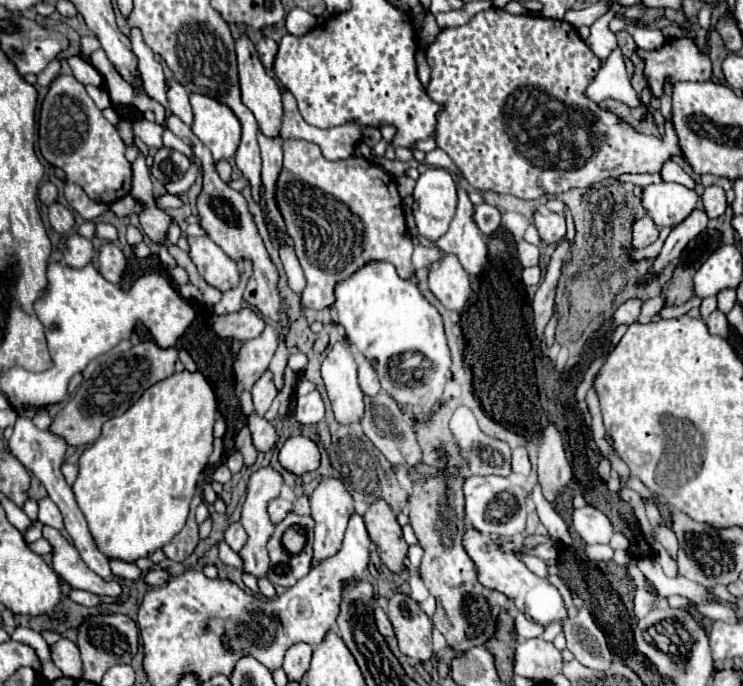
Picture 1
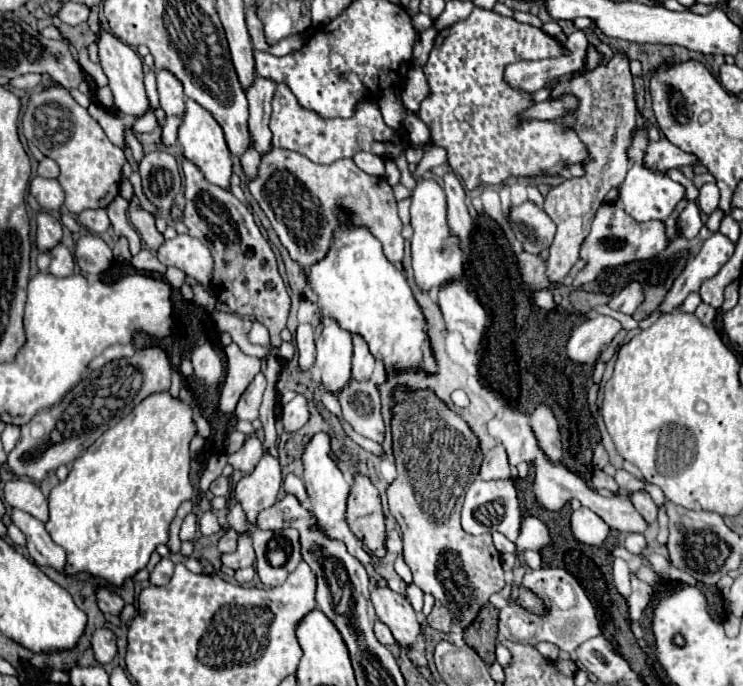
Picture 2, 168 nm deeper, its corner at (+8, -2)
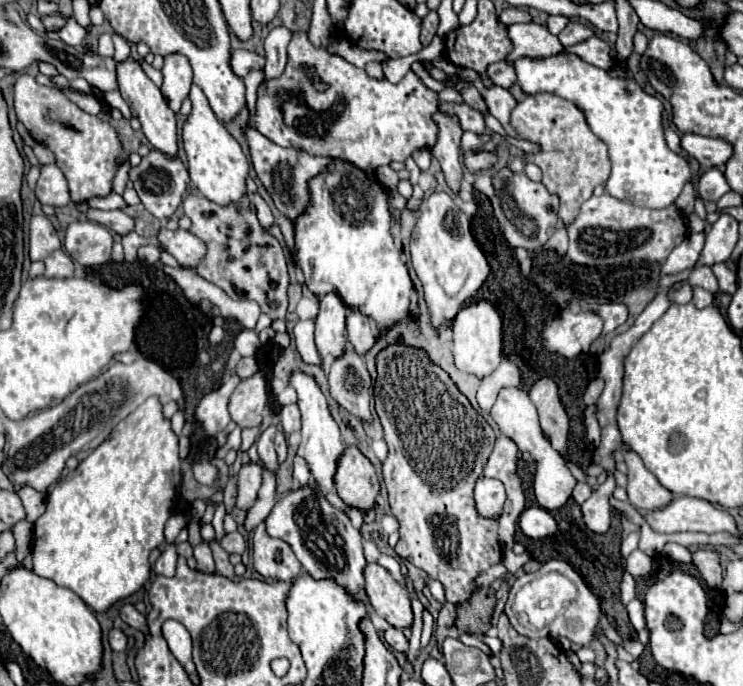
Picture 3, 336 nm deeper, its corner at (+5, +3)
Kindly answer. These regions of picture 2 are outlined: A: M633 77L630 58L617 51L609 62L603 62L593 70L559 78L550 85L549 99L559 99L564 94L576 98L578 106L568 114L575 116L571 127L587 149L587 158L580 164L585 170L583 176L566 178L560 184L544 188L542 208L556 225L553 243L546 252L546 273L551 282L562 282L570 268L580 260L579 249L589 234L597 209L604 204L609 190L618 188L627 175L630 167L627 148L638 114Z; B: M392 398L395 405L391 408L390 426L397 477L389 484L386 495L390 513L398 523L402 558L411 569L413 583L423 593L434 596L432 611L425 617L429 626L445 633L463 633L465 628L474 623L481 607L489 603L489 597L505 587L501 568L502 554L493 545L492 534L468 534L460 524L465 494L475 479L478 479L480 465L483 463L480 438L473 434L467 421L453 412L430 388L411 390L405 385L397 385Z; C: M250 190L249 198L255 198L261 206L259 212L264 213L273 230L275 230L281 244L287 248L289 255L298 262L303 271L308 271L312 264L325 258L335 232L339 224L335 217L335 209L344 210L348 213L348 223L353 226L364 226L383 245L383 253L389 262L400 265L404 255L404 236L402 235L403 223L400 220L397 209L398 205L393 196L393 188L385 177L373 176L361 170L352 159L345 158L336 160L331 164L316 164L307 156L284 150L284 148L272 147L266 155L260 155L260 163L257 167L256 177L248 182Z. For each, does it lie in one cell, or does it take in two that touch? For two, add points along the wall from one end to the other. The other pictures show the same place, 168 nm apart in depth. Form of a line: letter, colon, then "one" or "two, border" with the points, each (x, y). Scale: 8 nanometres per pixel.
A: one
B: one
C: one

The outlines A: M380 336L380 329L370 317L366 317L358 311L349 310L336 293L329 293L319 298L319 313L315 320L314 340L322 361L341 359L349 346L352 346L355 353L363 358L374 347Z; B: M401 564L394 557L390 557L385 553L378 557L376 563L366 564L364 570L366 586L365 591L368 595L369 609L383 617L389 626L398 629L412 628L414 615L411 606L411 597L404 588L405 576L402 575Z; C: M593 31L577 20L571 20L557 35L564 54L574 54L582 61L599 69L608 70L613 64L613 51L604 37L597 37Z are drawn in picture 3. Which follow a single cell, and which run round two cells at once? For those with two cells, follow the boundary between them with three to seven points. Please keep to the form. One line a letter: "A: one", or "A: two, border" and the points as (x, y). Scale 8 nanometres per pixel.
A: two, border (349, 310), (345, 317), (345, 333), (349, 345)
B: two, border (376, 562), (389, 573), (402, 584)
C: two, border (594, 36), (590, 35), (578, 42), (563, 47)

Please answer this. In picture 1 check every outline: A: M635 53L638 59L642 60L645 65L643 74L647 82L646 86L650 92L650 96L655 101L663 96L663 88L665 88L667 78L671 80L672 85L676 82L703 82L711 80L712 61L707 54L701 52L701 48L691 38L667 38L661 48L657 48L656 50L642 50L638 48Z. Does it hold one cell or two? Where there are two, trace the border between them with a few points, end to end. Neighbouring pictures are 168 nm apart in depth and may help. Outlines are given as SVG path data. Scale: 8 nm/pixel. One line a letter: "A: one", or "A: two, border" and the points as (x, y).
A: one

